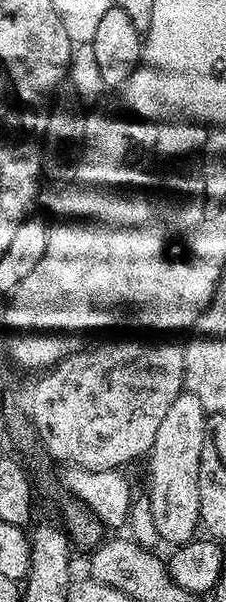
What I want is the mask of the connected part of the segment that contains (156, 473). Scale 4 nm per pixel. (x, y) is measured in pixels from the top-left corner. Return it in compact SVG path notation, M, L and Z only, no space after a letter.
M184 391L173 400L173 406L165 414L161 426L157 430L157 438L153 438L153 446L149 453L151 460L151 520L155 523L155 532L170 546L187 544L196 539L200 531L199 522L199 463L201 462L201 446L205 442L208 412L201 406L201 400L189 391Z

